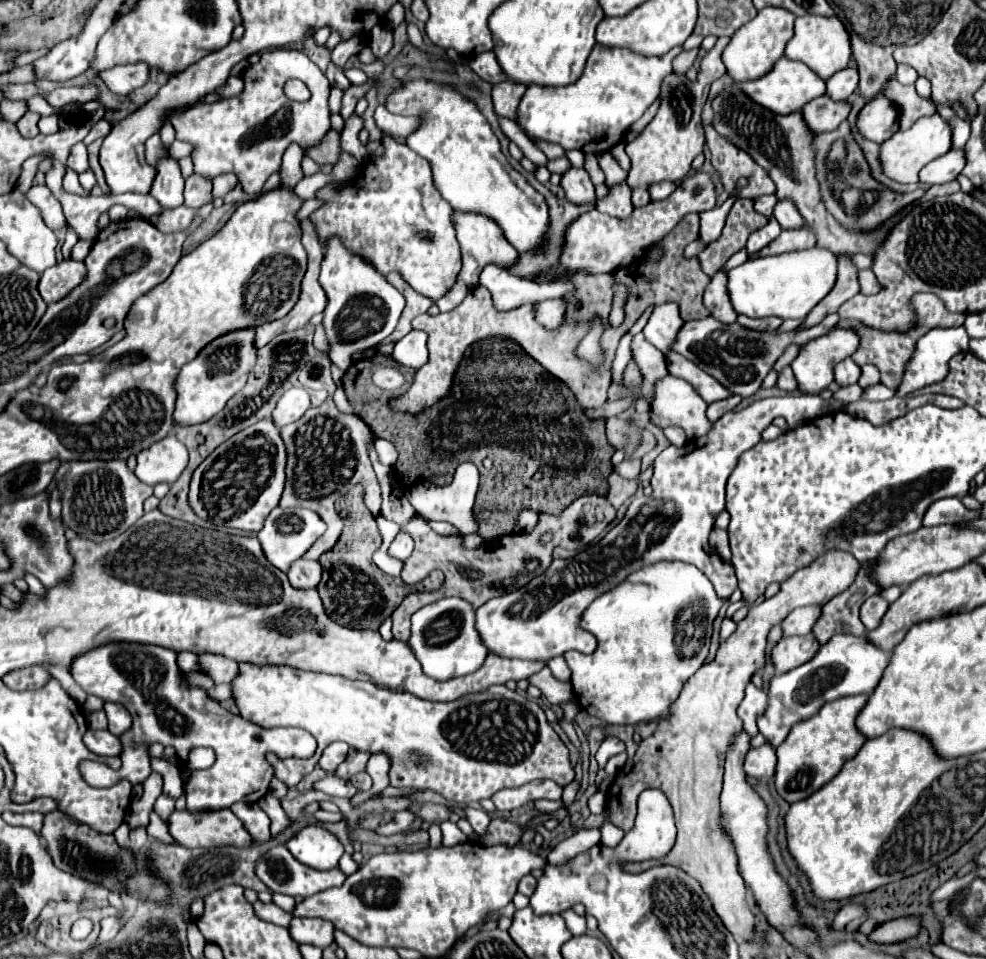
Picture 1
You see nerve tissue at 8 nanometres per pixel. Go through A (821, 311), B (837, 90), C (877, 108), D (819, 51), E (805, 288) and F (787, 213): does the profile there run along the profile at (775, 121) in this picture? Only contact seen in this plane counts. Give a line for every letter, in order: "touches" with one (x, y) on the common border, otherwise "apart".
A: touches (846, 252)
B: apart
C: apart
D: apart
E: touches (827, 249)
F: touches (795, 207)

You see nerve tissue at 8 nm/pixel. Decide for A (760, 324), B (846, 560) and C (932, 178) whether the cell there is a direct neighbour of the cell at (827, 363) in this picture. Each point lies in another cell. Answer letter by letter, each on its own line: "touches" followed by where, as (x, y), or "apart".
A: apart
B: apart
C: apart

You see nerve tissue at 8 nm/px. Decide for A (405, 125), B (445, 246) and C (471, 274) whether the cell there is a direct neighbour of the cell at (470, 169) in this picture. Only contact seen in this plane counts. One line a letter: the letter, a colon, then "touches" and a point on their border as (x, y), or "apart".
A: touches (407, 115)
B: touches (432, 175)
C: touches (495, 221)

